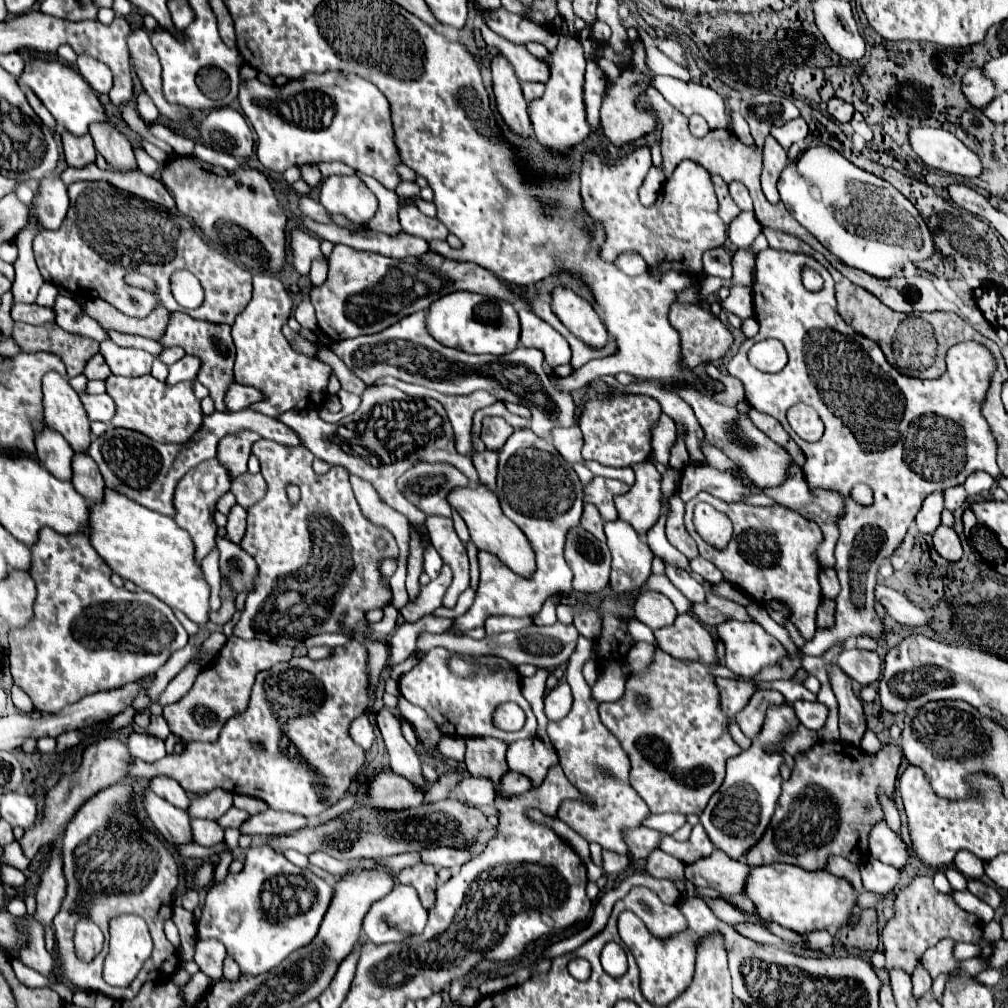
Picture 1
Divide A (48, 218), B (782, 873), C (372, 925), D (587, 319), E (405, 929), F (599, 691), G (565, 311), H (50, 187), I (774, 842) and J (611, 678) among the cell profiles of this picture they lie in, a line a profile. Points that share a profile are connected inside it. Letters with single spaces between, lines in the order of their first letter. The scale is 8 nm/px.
A H
B
C E
D G
F J
I

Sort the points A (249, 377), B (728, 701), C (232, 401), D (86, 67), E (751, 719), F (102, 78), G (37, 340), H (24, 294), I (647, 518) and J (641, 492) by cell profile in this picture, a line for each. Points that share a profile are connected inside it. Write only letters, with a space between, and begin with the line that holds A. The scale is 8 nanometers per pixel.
A
B
C
D F
E
G
H
I J

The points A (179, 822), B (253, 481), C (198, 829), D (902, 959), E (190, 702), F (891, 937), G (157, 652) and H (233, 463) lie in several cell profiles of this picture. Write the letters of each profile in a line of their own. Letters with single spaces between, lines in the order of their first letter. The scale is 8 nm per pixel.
A
B
C
D F
E
G
H

